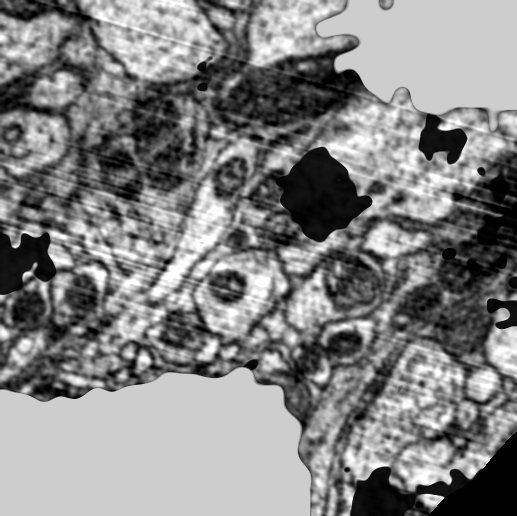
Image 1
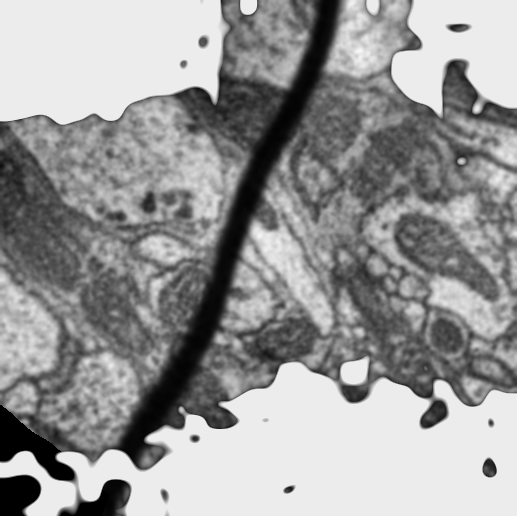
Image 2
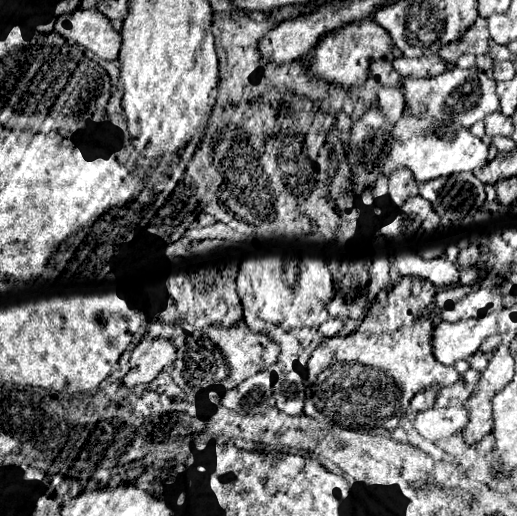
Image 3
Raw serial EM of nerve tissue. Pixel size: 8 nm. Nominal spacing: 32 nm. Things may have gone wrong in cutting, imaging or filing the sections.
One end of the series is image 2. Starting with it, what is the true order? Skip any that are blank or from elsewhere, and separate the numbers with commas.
2, 3, 1

